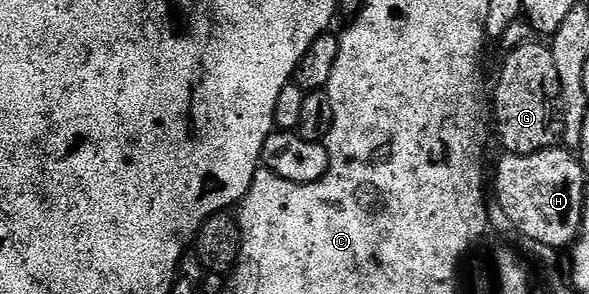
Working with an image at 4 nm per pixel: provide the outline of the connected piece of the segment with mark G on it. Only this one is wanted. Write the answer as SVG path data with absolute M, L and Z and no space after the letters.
M527 40L507 51L508 59L500 70L496 91L492 94L492 110L496 113L496 134L503 148L510 154L533 154L539 150L551 150L561 141L564 133L564 109L560 101L558 68L554 68L554 56L547 45Z

